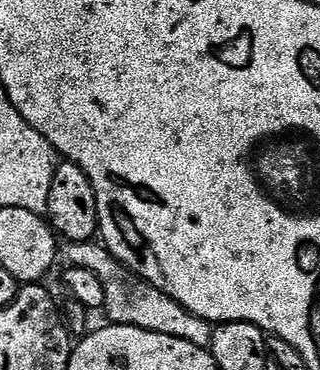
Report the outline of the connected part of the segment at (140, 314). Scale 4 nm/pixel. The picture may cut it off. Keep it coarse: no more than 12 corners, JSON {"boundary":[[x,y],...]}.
{"boundary":[[103,242],[62,255],[104,286],[103,314],[195,340],[201,319],[123,267]]}

